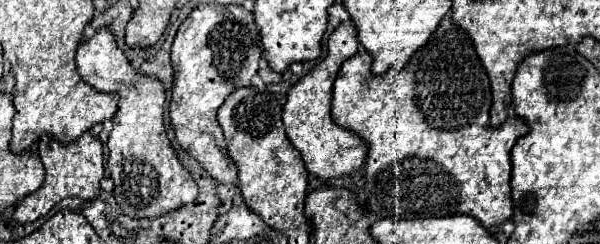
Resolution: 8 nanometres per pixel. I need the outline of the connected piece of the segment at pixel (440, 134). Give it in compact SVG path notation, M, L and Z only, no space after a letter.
M447 16L441 20L439 28L431 34L431 38L427 40L429 44L421 46L411 60L407 62L405 68L389 68L385 74L373 74L371 72L371 54L369 52L359 52L353 58L349 58L347 62L343 62L335 86L333 86L333 104L331 104L331 114L333 120L339 126L345 126L347 130L361 134L361 138L367 140L369 146L369 154L367 154L367 164L365 164L365 194L367 194L367 206L373 214L377 214L379 218L427 218L427 216L451 216L451 214L469 214L473 218L477 218L485 228L491 226L499 226L507 220L511 220L513 216L513 202L511 202L511 148L515 146L515 142L525 136L529 132L529 126L519 120L517 116L507 118L499 128L493 128L489 124L489 108L491 108L491 84L489 84L489 76L485 72L485 68L481 66L481 60L475 52L475 46L471 42L471 38L467 36L467 32L463 28L459 28L457 24L453 24L453 20Z

